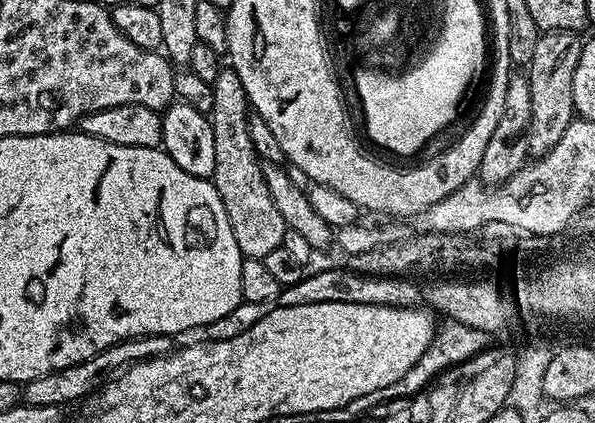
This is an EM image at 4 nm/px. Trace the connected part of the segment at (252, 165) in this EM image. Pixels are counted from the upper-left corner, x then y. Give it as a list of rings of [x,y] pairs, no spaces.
[[[226,65],[219,70],[212,86],[215,105],[208,114],[212,137],[216,141],[216,169],[212,182],[224,205],[224,213],[228,213],[228,225],[232,225],[232,237],[236,237],[242,258],[263,259],[272,253],[272,249],[281,247],[288,228],[280,209],[276,209],[276,201],[272,201],[272,193],[268,193],[268,181],[264,181],[262,172],[264,164],[248,133],[252,108],[246,100],[240,77],[233,67]]]

